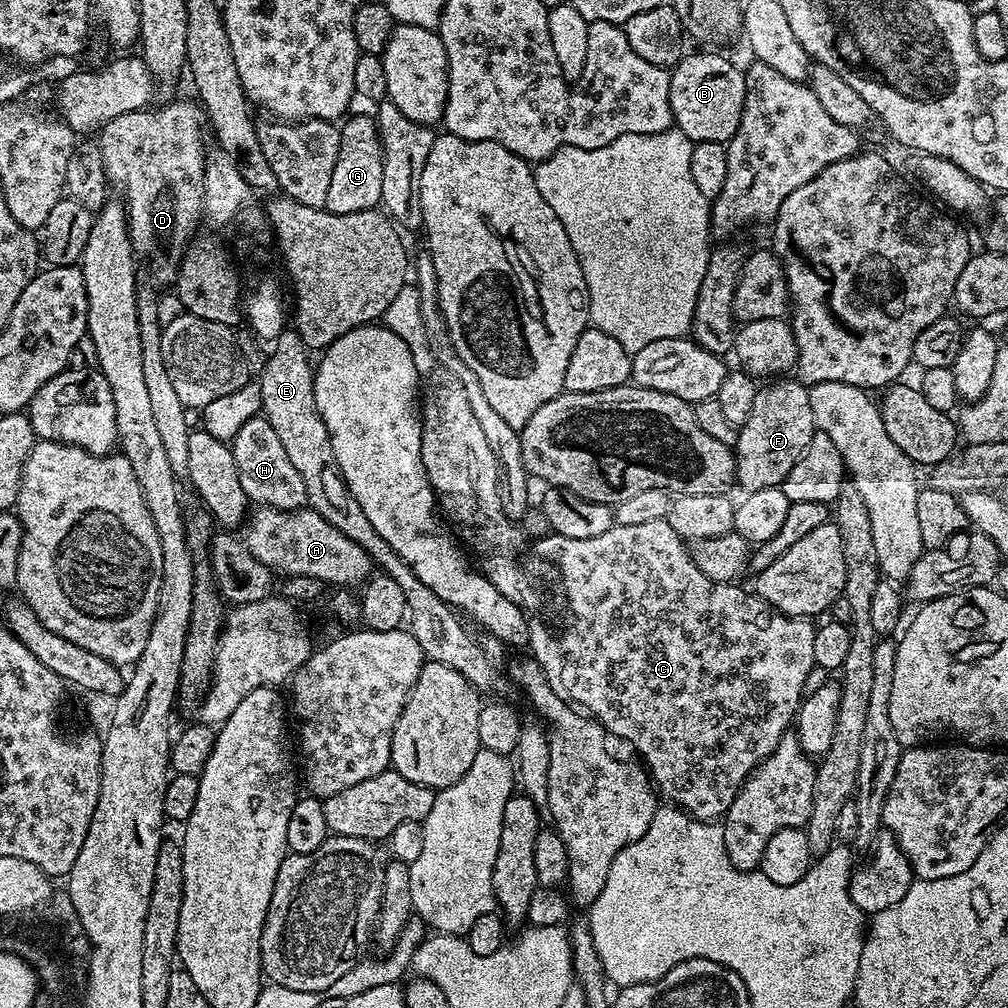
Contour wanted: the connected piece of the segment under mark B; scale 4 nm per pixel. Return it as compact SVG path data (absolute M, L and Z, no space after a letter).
M691 52L681 56L670 72L673 125L695 143L718 142L727 145L738 130L738 122L742 122L742 106L746 102L744 72L716 52Z

